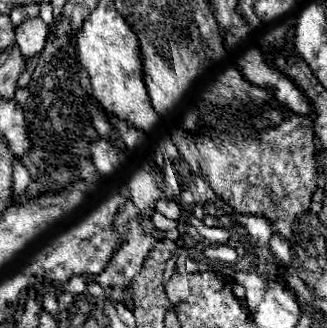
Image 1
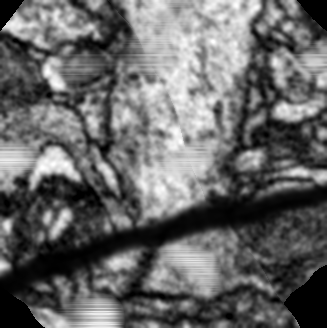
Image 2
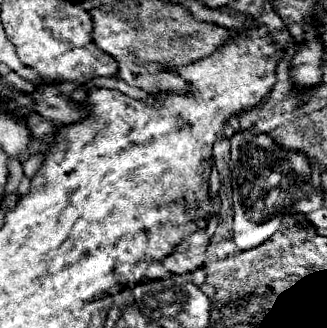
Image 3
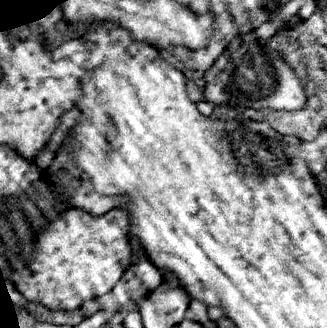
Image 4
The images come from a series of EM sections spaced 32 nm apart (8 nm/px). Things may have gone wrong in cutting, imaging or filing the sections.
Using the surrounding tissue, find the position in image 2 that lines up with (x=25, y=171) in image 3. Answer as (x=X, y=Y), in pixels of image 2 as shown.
(x=258, y=92)

